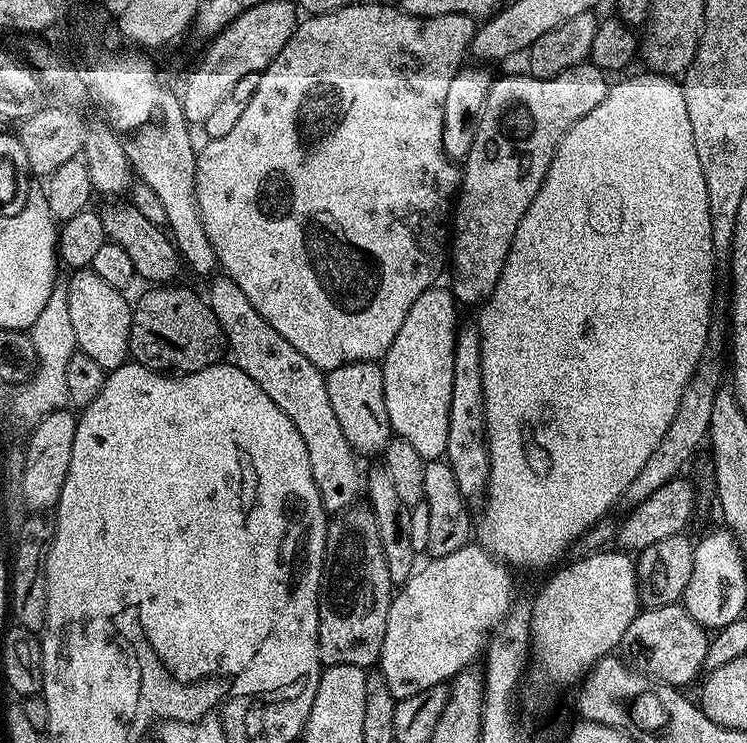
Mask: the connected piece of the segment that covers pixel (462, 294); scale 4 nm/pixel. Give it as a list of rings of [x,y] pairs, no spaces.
[[[591,62],[545,80],[523,75],[493,79],[474,146],[470,146],[470,154],[462,161],[454,227],[450,232],[450,291],[461,305],[480,306],[494,294],[518,222],[530,210],[530,202],[534,202],[562,138],[574,122],[586,118],[606,98],[610,87],[609,77]]]

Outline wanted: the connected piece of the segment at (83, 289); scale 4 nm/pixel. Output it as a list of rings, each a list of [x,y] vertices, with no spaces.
[[[76,270],[66,281],[70,302],[70,322],[74,325],[74,338],[79,351],[90,354],[98,366],[105,370],[121,368],[130,356],[133,305],[121,289],[108,285],[91,270]]]

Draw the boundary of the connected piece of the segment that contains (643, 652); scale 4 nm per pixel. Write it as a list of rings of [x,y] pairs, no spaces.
[[[677,602],[657,608],[645,607],[639,612],[634,622],[630,622],[630,630],[626,630],[622,652],[636,671],[667,684],[685,686],[701,675],[709,639],[706,629],[690,618],[683,603]]]

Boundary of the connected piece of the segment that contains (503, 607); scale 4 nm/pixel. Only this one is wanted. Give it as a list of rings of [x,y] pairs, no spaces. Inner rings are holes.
[[[470,542],[462,550],[454,550],[454,554],[437,556],[427,562],[425,568],[424,565],[417,567],[411,578],[399,585],[388,608],[386,638],[382,642],[378,671],[396,701],[410,698],[410,694],[418,694],[430,686],[448,684],[452,677],[475,665],[517,599],[513,569],[490,555],[479,543]]]

